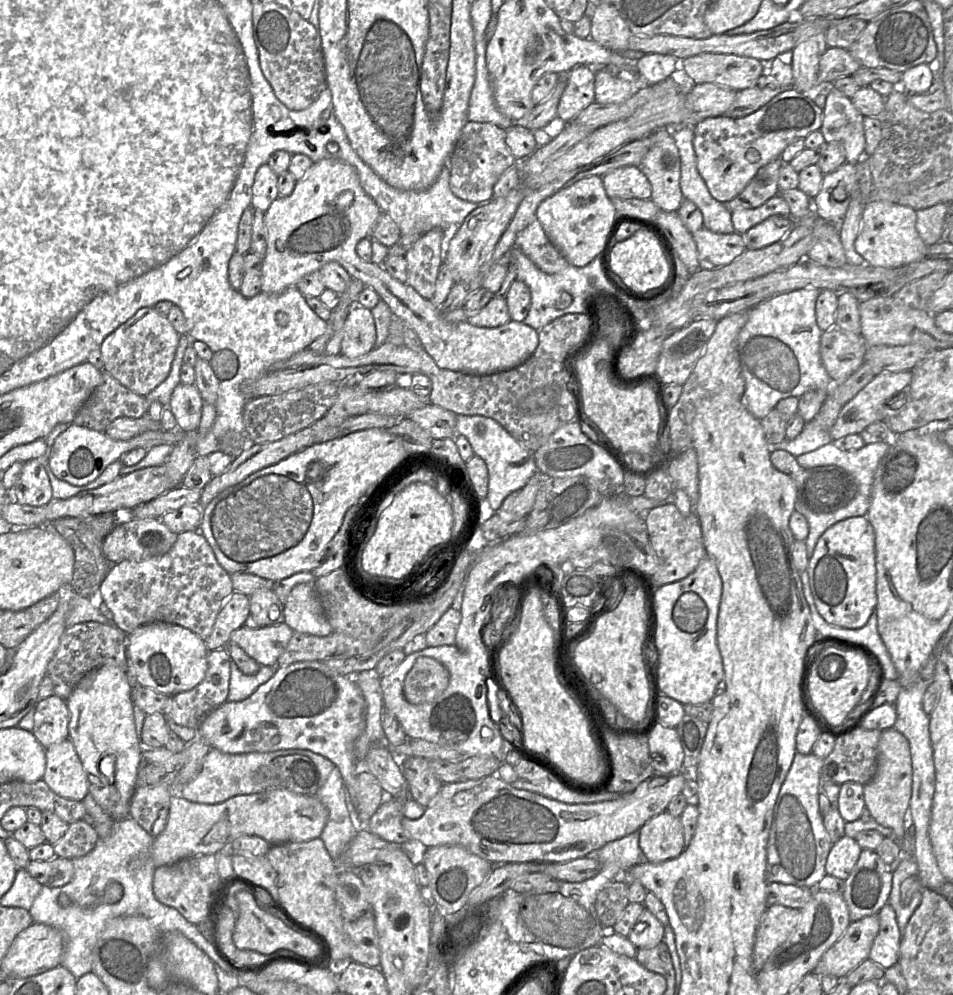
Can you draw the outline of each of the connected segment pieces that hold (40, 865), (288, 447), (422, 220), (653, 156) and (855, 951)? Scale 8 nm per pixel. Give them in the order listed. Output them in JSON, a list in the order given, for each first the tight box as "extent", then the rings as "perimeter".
[{"extent":[28,856,74,888],"perimeter":[[[55,856],[49,861],[30,861],[28,873],[42,886],[56,888],[68,884],[74,876],[74,866],[70,859]]]},{"extent":[198,426,321,509],"perimeter":[[[309,426],[277,441],[249,443],[223,473],[212,477],[206,484],[198,502],[200,507],[203,509],[221,491],[240,483],[252,473],[276,464],[313,444],[316,433],[321,431],[312,430]]]},{"extent":[331,133,479,235],"perimeter":[[[346,133],[344,141],[334,141],[339,145],[336,153],[331,153],[332,158],[337,158],[353,166],[358,174],[361,187],[379,206],[382,212],[387,213],[397,224],[401,235],[424,235],[433,228],[442,230],[455,230],[464,219],[475,210],[479,204],[462,200],[455,196],[449,186],[450,171],[445,165],[437,180],[425,190],[402,190],[387,184],[379,177],[354,151]]]},{"extent":[637,129,684,212],"perimeter":[[[658,129],[648,136],[650,136],[651,147],[637,167],[651,185],[650,200],[662,211],[677,212],[684,197],[680,188],[680,156],[672,137],[672,131],[671,129]]]},{"extent":[813,914,879,978],"perimeter":[[[877,914],[851,922],[842,937],[821,957],[813,973],[844,978],[864,960],[879,932]]]}]

